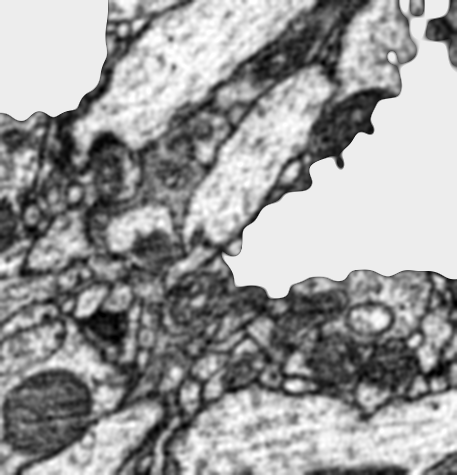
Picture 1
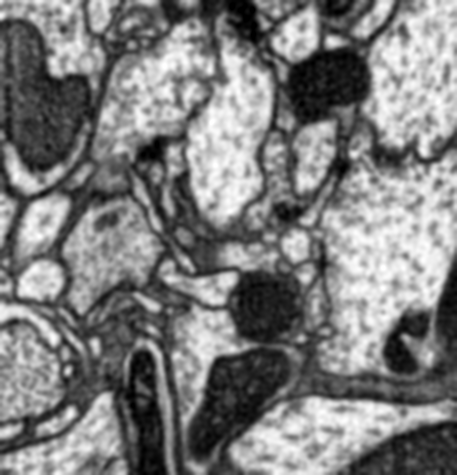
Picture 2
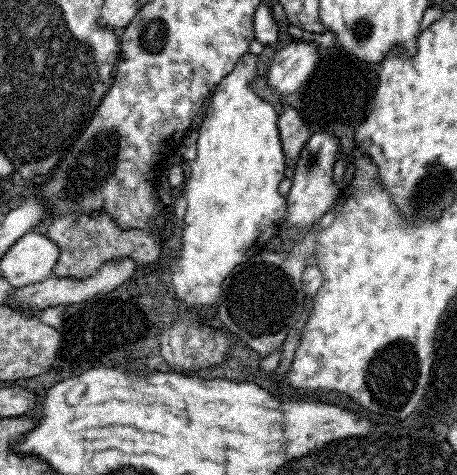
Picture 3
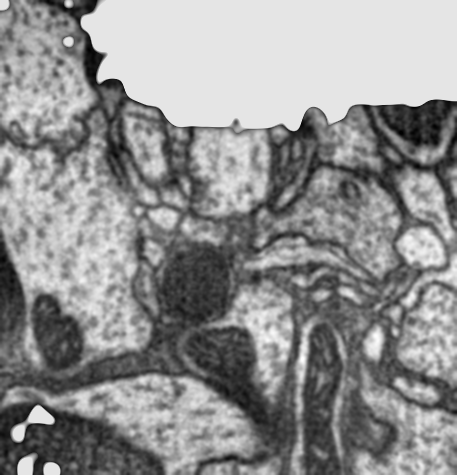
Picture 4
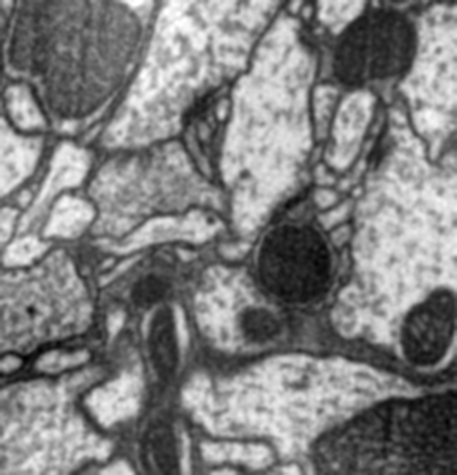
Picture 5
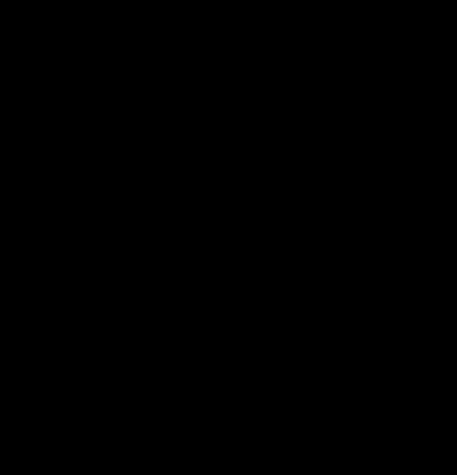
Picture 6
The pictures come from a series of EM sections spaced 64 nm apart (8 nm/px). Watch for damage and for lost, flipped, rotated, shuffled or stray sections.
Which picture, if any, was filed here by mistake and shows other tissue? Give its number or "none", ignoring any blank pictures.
1

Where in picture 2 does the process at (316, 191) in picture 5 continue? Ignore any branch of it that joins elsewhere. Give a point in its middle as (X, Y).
(295, 245)

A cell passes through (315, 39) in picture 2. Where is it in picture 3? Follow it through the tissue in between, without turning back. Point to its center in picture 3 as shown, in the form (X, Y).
(290, 67)

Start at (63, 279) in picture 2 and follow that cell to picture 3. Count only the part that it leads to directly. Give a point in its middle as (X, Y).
(32, 258)

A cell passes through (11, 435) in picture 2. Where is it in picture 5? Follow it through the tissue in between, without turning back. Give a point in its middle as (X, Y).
(6, 366)

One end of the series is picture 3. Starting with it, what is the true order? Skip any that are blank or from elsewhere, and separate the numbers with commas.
3, 5, 4, 2

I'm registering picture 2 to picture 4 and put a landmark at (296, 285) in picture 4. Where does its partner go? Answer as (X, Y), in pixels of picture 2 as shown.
(165, 315)

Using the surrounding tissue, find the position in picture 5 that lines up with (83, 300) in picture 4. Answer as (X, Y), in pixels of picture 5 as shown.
(406, 285)

